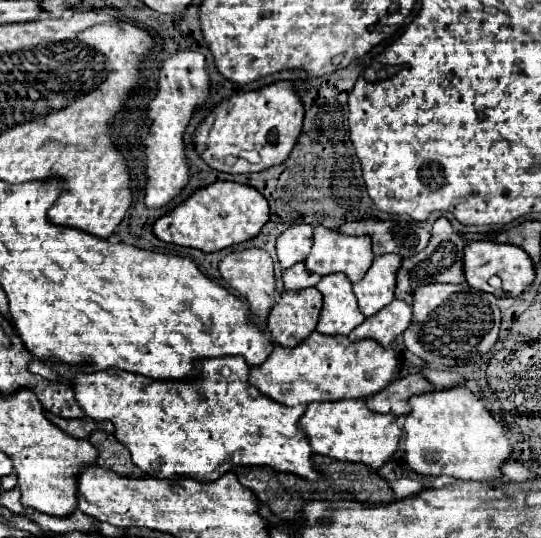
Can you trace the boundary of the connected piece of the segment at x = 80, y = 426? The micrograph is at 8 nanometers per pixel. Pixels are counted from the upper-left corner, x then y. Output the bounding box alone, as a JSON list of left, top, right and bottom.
[47,412,115,438]

